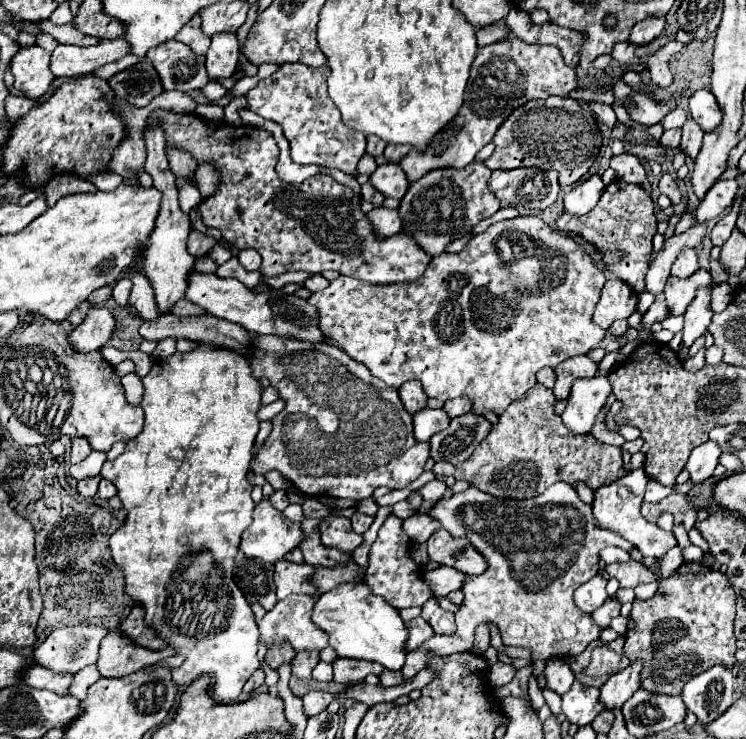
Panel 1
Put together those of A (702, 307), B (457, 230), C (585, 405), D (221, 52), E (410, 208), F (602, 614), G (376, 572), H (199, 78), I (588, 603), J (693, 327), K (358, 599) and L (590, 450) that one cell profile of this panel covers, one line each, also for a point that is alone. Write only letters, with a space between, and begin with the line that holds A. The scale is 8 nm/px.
A J
B E
C
D
F
G
H
I
K
L

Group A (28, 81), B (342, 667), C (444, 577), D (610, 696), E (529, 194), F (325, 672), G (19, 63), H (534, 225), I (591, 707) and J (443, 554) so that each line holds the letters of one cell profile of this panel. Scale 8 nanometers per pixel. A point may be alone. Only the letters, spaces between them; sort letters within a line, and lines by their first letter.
A G
B
C
D
E
F
H
I
J

